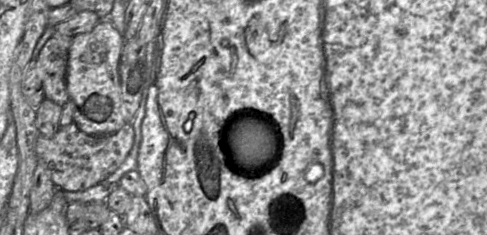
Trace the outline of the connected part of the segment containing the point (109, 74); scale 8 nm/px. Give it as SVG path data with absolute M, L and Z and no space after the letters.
M109 19L100 20L92 31L73 37L67 61L67 91L69 99L75 104L73 123L87 135L110 135L129 124L119 77L124 43L123 36Z

